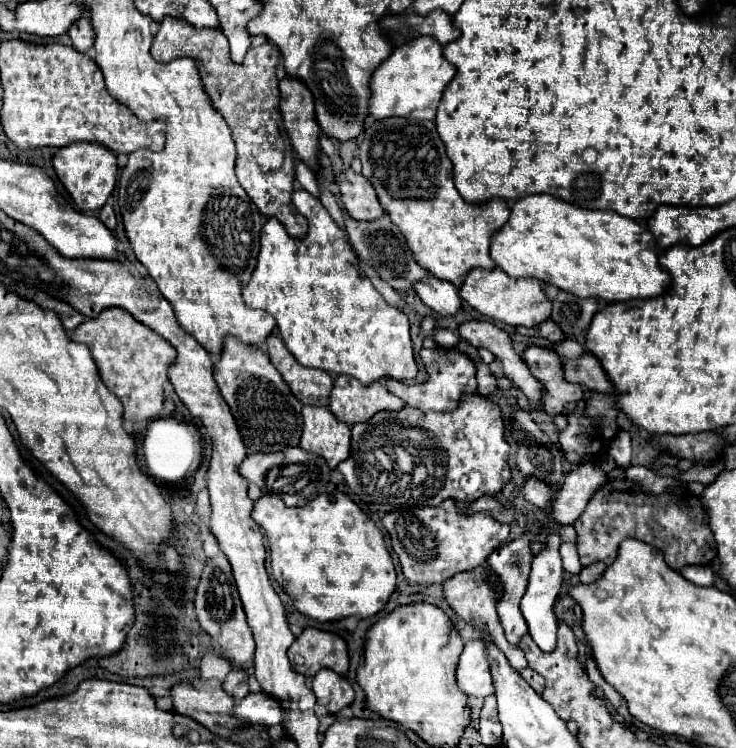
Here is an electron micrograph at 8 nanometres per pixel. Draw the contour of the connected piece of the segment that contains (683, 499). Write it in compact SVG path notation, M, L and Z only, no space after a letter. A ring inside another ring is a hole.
M607 479L589 499L585 511L573 523L573 527L577 531L577 549L583 567L597 561L611 565L617 557L621 541L627 537L657 547L671 569L681 569L685 565L709 567L717 557L715 539L709 523L705 523L705 509L701 499L695 497L685 485L669 487L661 495L653 497L629 479Z

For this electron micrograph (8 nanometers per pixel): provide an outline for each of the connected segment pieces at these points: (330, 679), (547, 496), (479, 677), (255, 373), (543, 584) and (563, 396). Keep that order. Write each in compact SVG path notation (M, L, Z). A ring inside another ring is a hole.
M321 669L321 673L313 677L313 693L317 697L317 703L331 715L339 713L343 707L349 707L355 697L349 681L331 669Z
M531 477L523 485L523 493L525 493L525 499L531 501L533 505L537 505L539 509L549 507L549 503L553 499L553 489L549 489L549 485L545 485L545 481L541 481L537 477Z
M481 641L465 643L465 649L457 665L457 683L469 697L493 695L491 663Z
M227 337L221 357L215 359L215 381L223 399L231 407L247 453L277 453L299 445L303 405L293 397L265 351L245 345L235 337Z
M557 533L547 535L543 549L533 557L533 565L531 565L531 575L529 575L529 585L527 585L527 593L521 601L521 613L529 625L529 635L533 637L533 641L539 645L541 651L551 653L557 647L557 627L559 621L553 613L553 605L555 599L559 595L561 583L563 583L563 565L561 565L561 555L559 555L559 545L561 545L561 537Z
M531 345L525 349L523 359L527 367L531 369L531 375L537 377L537 381L541 381L543 385L541 405L549 417L563 413L567 403L577 403L583 399L581 387L571 385L563 379L563 369L561 369L561 361L557 353L545 347Z

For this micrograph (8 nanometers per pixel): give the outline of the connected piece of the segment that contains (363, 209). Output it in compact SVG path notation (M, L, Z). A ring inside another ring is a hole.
M323 132L319 137L321 150L332 160L333 173L337 175L337 187L341 193L343 207L349 217L355 221L375 221L385 211L379 205L377 193L373 185L361 173L355 173L351 167L345 169L338 155L336 155L336 141L327 137Z

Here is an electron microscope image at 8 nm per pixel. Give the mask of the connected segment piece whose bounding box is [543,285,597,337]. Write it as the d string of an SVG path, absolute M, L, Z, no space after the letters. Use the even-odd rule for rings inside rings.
M543 285L543 291L549 297L549 301L553 303L551 319L563 329L563 333L567 337L577 337L579 333L583 333L589 327L595 311L597 311L595 299L579 299L553 285L549 285L549 287Z

